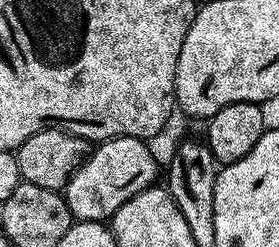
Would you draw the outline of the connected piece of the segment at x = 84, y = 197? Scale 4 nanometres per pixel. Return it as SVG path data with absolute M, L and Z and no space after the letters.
M115 137L99 142L89 152L62 190L64 202L76 221L107 222L126 199L134 199L134 195L157 184L156 157L148 145L147 140L138 137Z

